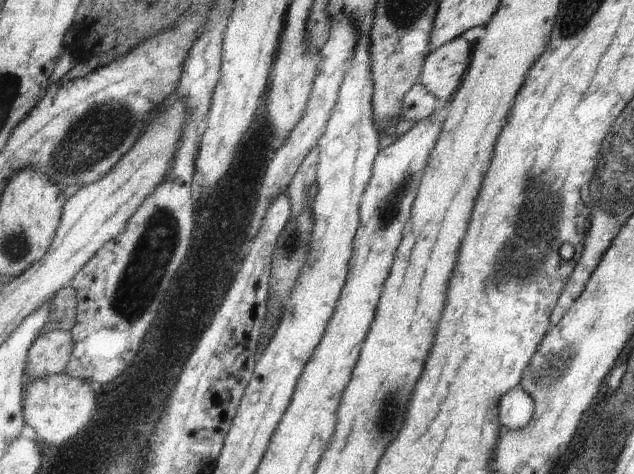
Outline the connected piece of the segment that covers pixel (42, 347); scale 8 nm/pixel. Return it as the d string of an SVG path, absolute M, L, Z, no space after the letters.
M53 330L42 334L28 353L26 373L31 379L64 374L73 352L71 331Z

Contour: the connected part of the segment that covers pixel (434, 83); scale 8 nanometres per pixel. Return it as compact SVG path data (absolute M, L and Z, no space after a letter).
M461 36L433 51L431 56L426 59L419 83L423 84L426 90L432 93L437 99L446 102L451 101L453 94L459 91L461 82L464 82L463 76L470 71L469 64L472 64L471 52L473 52L471 48L473 48L473 46Z

